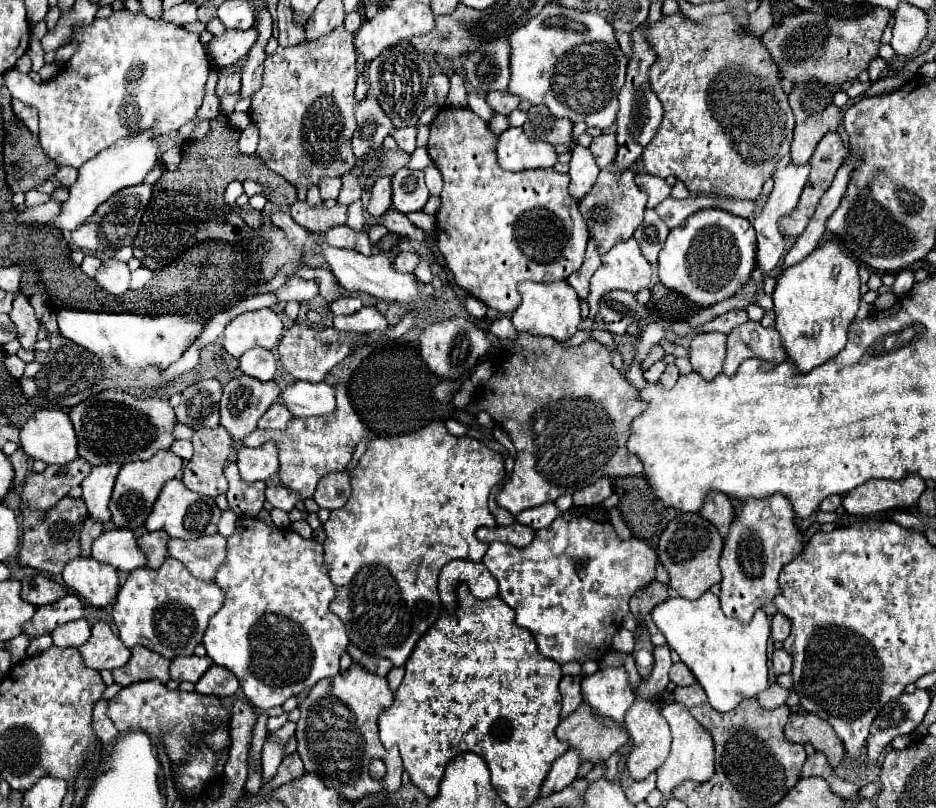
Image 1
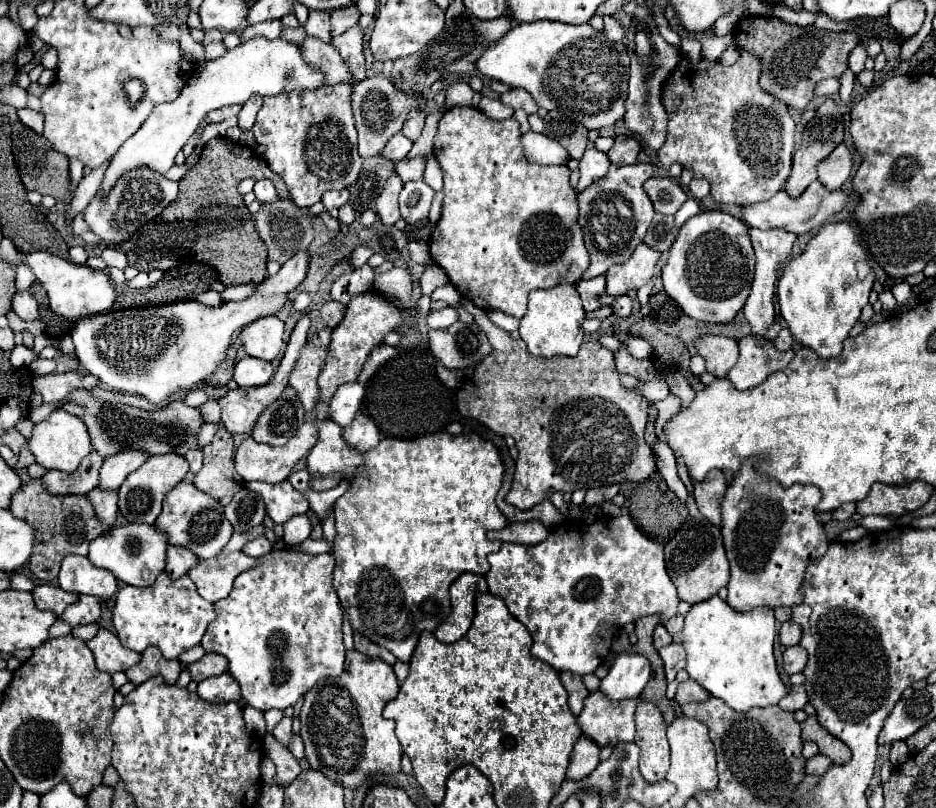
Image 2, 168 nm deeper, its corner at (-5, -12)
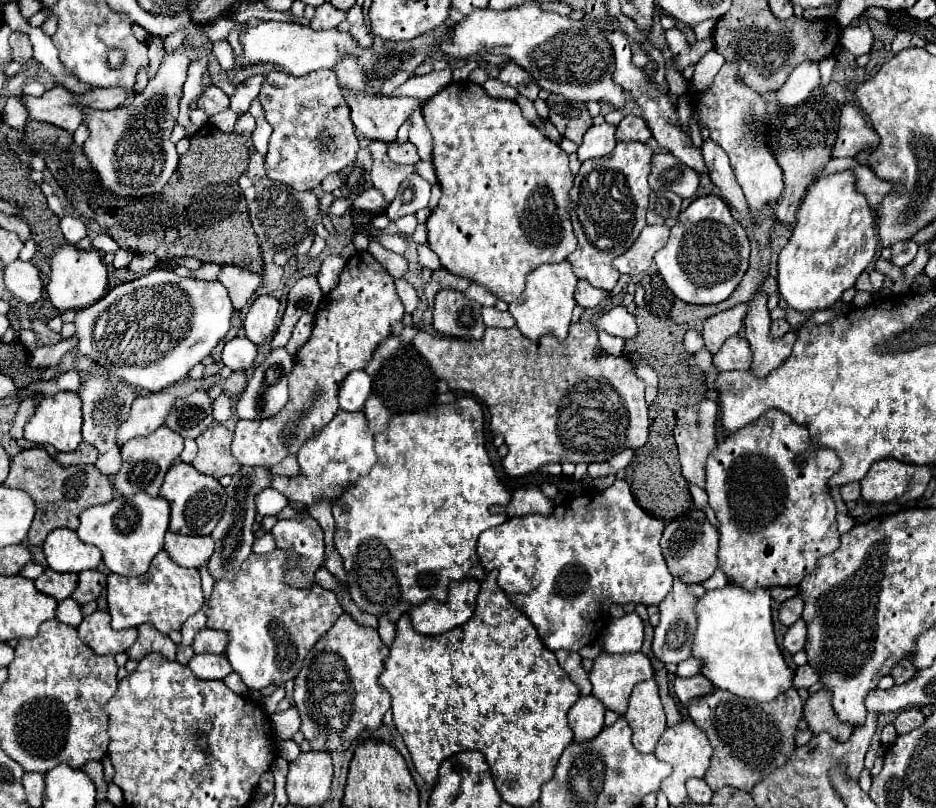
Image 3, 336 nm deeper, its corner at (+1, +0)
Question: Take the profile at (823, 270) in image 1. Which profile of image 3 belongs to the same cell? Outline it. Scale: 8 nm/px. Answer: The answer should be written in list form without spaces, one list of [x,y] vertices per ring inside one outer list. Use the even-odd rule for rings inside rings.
[[[853,170],[821,176],[799,204],[793,234],[779,254],[777,276],[781,296],[799,312],[825,310],[835,304],[875,256],[875,212],[855,182]]]

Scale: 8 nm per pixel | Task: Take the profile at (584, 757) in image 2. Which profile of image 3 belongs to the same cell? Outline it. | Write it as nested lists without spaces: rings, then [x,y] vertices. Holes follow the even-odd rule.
[[[579,696],[579,700],[569,710],[569,726],[573,728],[575,740],[591,740],[603,728],[605,706],[597,702],[597,698]]]

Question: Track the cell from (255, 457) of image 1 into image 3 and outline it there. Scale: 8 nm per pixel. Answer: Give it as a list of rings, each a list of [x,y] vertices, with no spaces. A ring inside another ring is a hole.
[[[355,252],[347,260],[345,270],[341,272],[339,284],[319,304],[309,340],[293,356],[293,370],[289,374],[289,402],[281,408],[281,414],[275,414],[273,418],[267,418],[267,420],[239,420],[237,422],[231,452],[239,460],[239,464],[271,468],[273,464],[281,462],[283,458],[297,454],[299,448],[305,444],[305,440],[309,440],[311,436],[321,432],[337,414],[337,410],[339,410],[337,390],[339,390],[341,380],[345,380],[345,376],[349,372],[361,370],[369,364],[375,348],[391,336],[391,328],[397,322],[401,322],[403,314],[405,314],[405,310],[395,292],[395,282],[387,274],[387,270],[369,252]]]

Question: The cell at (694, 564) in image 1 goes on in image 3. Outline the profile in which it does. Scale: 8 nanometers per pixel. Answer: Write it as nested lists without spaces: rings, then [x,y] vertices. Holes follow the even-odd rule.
[[[691,508],[687,514],[669,522],[661,538],[663,556],[671,574],[675,574],[687,584],[701,584],[717,570],[717,544],[719,544],[719,532],[707,520],[705,512],[699,508]]]

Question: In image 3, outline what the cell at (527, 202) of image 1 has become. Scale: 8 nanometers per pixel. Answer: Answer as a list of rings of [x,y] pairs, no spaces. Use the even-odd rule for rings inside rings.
[[[471,80],[451,82],[441,92],[431,96],[423,106],[423,118],[425,118],[425,124],[427,124],[429,132],[433,134],[433,166],[435,166],[435,172],[437,172],[437,178],[439,178],[439,184],[441,184],[441,192],[443,192],[443,196],[439,200],[439,206],[427,218],[429,248],[439,256],[443,268],[447,268],[449,272],[453,272],[457,276],[463,276],[463,278],[469,278],[473,282],[479,282],[479,284],[487,286],[499,300],[505,300],[507,304],[511,304],[525,290],[525,276],[529,272],[533,272],[541,264],[567,260],[567,256],[577,246],[577,238],[573,234],[571,216],[569,216],[569,206],[571,206],[569,190],[573,188],[573,174],[569,170],[569,158],[559,148],[557,142],[551,142],[549,138],[545,138],[527,118],[523,118],[519,106],[513,100],[491,98],[491,96],[487,96],[487,92],[481,86],[473,84]]]

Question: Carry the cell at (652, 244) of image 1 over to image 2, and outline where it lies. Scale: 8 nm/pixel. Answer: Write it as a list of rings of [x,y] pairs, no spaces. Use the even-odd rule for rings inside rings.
[[[655,214],[653,222],[645,234],[645,244],[655,248],[655,250],[665,250],[667,246],[671,246],[675,240],[675,224],[673,224],[673,216],[663,216],[663,214]]]

